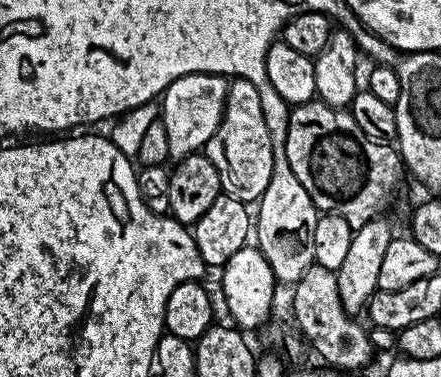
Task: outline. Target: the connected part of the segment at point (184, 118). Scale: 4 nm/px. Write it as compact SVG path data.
M198 72L177 78L163 91L161 119L164 122L169 142L168 154L172 161L181 161L189 155L202 153L206 149L209 138L213 138L223 117L228 83L228 77Z

